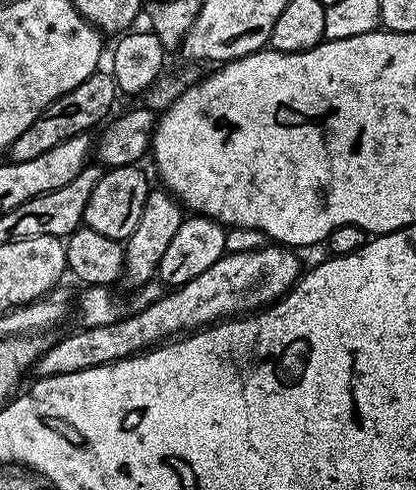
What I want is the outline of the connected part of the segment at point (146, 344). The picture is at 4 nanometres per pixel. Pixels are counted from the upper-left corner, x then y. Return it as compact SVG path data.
M266 244L260 250L239 250L224 254L217 264L212 264L201 276L193 276L183 286L168 289L162 298L151 304L149 308L128 313L113 324L105 324L97 328L88 326L76 329L76 334L67 334L60 342L52 341L43 351L33 370L39 378L49 376L61 376L69 372L85 372L85 368L97 368L108 366L110 362L119 362L122 358L131 358L135 354L142 354L151 347L166 343L176 336L186 335L188 332L204 329L216 322L230 320L240 316L246 316L252 312L258 312L284 298L301 277L299 270L299 258L294 249L282 244Z

